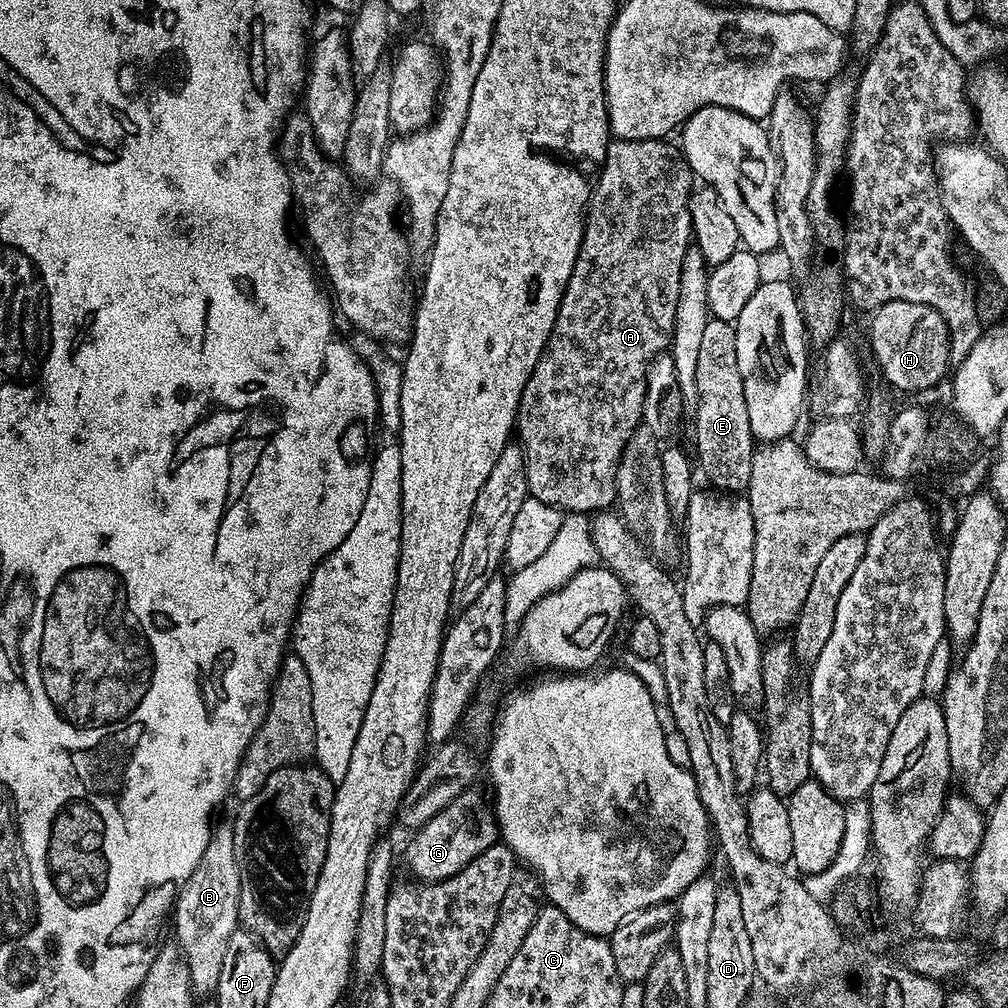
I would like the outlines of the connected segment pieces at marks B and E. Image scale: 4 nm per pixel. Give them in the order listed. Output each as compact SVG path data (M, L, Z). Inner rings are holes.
M231 823L218 824L211 829L198 866L194 866L190 878L181 886L174 900L174 940L188 963L192 991L200 998L208 998L215 993L222 972L223 955L230 936L240 924L240 871L234 854L234 830Z
M716 317L708 320L699 347L695 378L698 403L694 411L694 436L699 469L701 466L710 482L708 484L715 489L730 494L743 493L747 491L750 480L754 437L738 368L737 332L731 321Z

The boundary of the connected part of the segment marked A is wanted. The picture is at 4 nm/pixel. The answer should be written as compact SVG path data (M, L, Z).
M661 138L658 140L618 140L613 139L608 146L608 153L604 159L604 167L600 169L598 173L598 179L595 181L592 189L592 195L590 197L590 203L586 208L586 219L584 221L584 237L580 243L580 249L578 250L578 258L574 262L574 270L570 274L570 278L566 282L566 290L562 294L562 302L560 303L560 309L556 315L556 321L554 326L550 330L548 335L548 341L546 346L542 350L542 354L538 358L538 362L534 366L534 370L530 374L530 378L526 382L526 386L522 390L520 395L520 407L516 409L516 422L514 425L515 431L520 432L518 437L519 443L524 450L524 461L526 462L526 482L528 483L528 494L534 498L538 498L538 502L546 502L550 506L563 510L568 514L595 514L601 510L608 510L616 504L616 472L620 468L620 459L624 457L624 450L627 448L630 438L635 434L637 428L641 427L644 420L644 399L647 398L647 380L648 369L653 365L656 357L667 353L669 351L672 342L672 333L675 330L675 311L678 308L678 296L679 296L679 278L682 274L683 258L690 251L690 245L693 243L692 239L692 209L690 207L690 201L694 191L694 177L690 165L682 155L681 149L674 143L667 144L667 139Z

